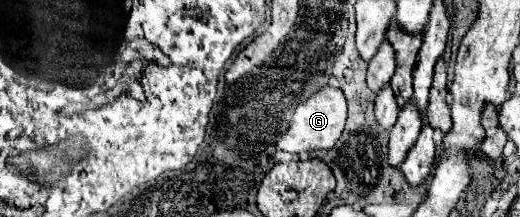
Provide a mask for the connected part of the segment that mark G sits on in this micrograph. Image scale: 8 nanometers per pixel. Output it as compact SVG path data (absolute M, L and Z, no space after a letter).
M324 86L316 94L312 94L306 102L296 106L294 118L290 122L290 128L282 134L278 140L278 148L284 152L300 154L300 152L312 152L312 150L328 150L334 148L336 140L340 138L346 122L346 98L340 88Z

